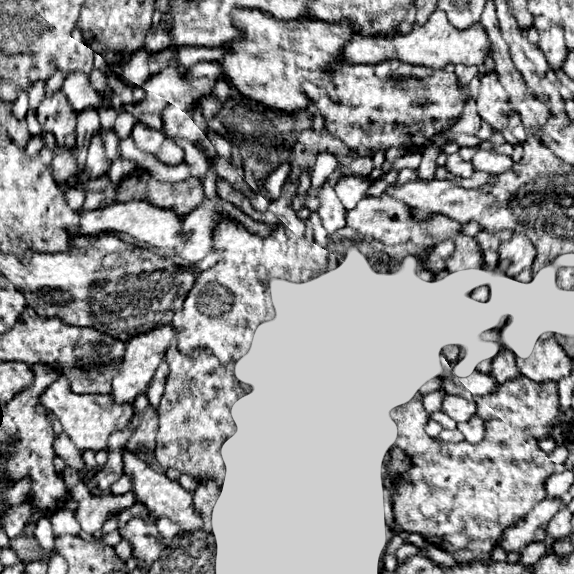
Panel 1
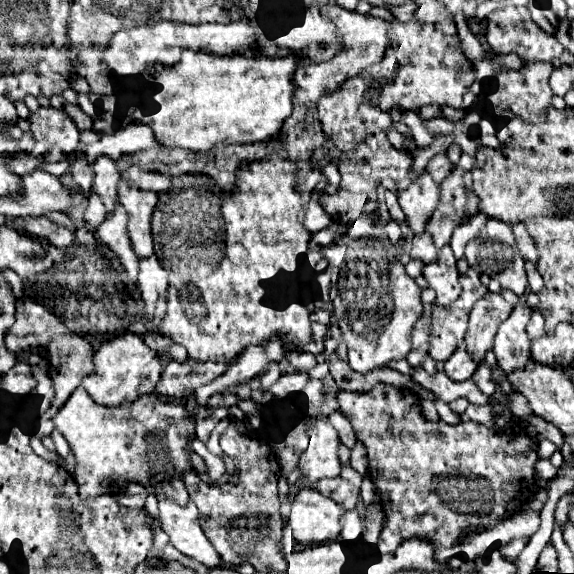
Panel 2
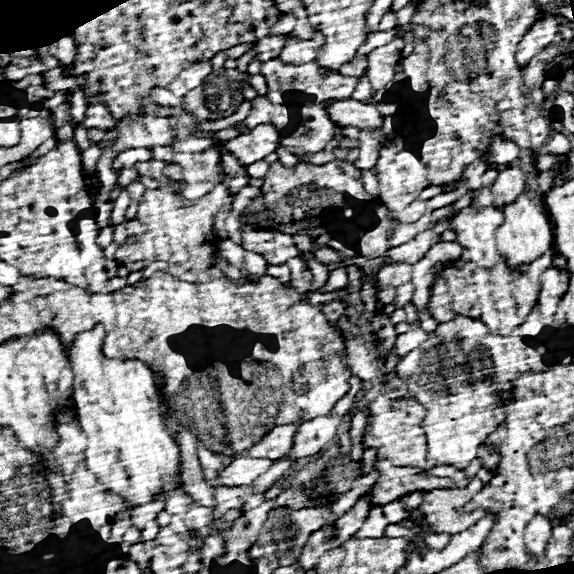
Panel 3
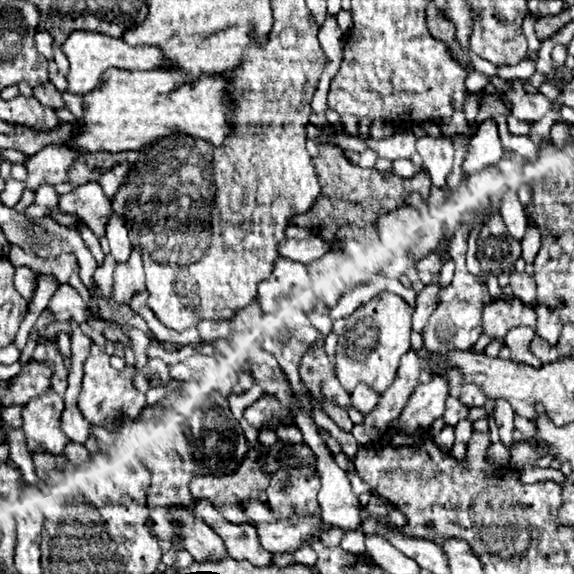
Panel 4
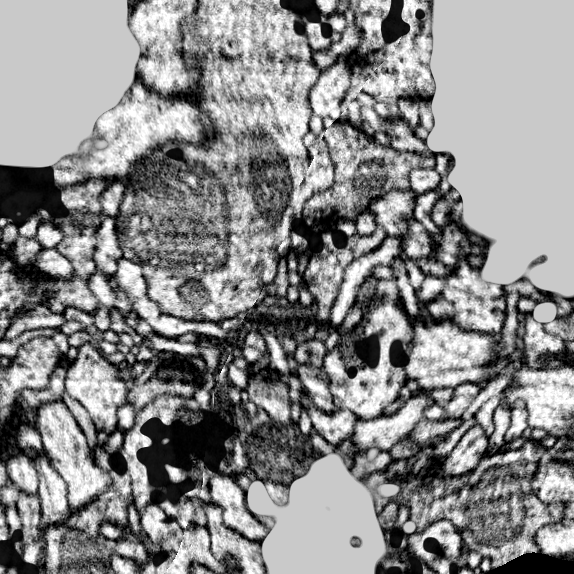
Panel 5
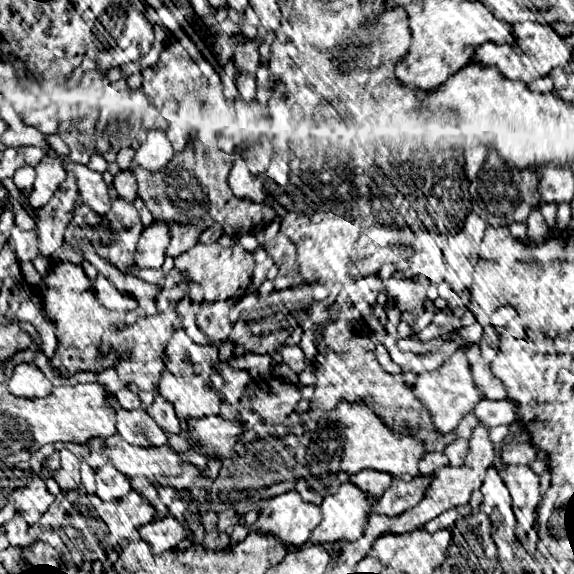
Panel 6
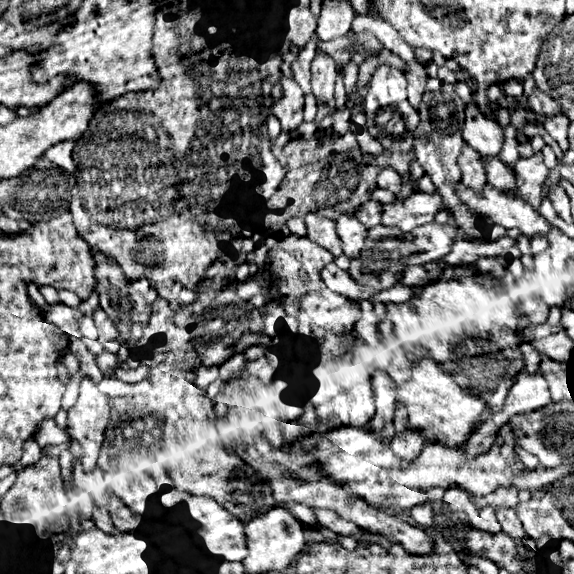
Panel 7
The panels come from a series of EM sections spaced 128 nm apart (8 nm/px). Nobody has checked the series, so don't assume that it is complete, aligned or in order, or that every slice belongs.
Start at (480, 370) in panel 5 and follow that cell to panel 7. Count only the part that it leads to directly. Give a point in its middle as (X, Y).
(327, 319)

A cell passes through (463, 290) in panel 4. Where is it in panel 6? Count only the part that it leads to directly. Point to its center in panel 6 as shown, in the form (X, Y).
(79, 318)

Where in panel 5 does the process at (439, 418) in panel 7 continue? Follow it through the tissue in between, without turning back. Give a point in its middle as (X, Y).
(573, 407)

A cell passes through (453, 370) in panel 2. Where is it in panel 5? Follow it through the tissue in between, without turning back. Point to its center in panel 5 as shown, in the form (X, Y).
(367, 435)

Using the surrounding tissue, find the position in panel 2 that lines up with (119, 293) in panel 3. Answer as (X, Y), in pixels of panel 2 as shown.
(313, 133)

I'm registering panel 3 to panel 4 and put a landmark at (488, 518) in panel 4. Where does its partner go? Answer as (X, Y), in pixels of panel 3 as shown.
(478, 49)

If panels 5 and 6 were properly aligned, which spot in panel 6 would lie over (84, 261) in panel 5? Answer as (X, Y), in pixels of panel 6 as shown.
(485, 246)

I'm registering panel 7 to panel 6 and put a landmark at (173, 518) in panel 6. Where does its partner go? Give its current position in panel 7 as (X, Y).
(416, 529)

